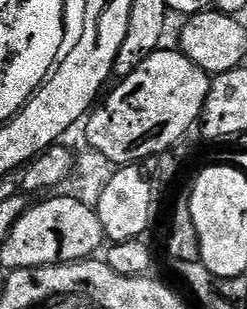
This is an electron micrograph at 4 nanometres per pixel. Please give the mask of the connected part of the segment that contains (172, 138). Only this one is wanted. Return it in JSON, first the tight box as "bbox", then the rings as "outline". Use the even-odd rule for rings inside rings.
{"bbox":[85,51,211,166],"outline":[[[166,51],[153,52],[151,56],[144,58],[144,62],[140,62],[140,66],[136,66],[136,70],[132,70],[132,74],[121,77],[117,81],[118,88],[111,87],[110,97],[108,92],[105,99],[89,113],[85,121],[86,144],[110,158],[117,166],[146,162],[149,161],[149,156],[151,158],[161,156],[162,153],[170,151],[181,136],[187,135],[193,124],[195,127],[199,123],[202,107],[208,98],[211,77],[204,70],[200,70],[200,66],[191,62],[182,51]]]}

